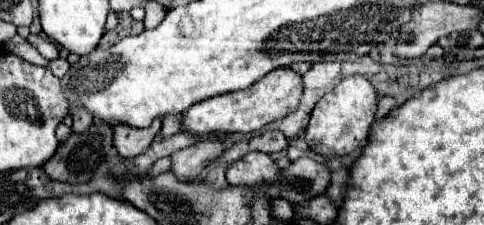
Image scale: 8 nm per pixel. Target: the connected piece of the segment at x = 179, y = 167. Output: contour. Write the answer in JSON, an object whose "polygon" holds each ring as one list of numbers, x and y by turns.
{"polygon":[[209,138,207,140,199,140,193,146,187,146,183,150,177,150,171,156,173,158,171,170,177,174,179,180,193,180,223,150,225,150,225,144,221,140,209,140]]}

